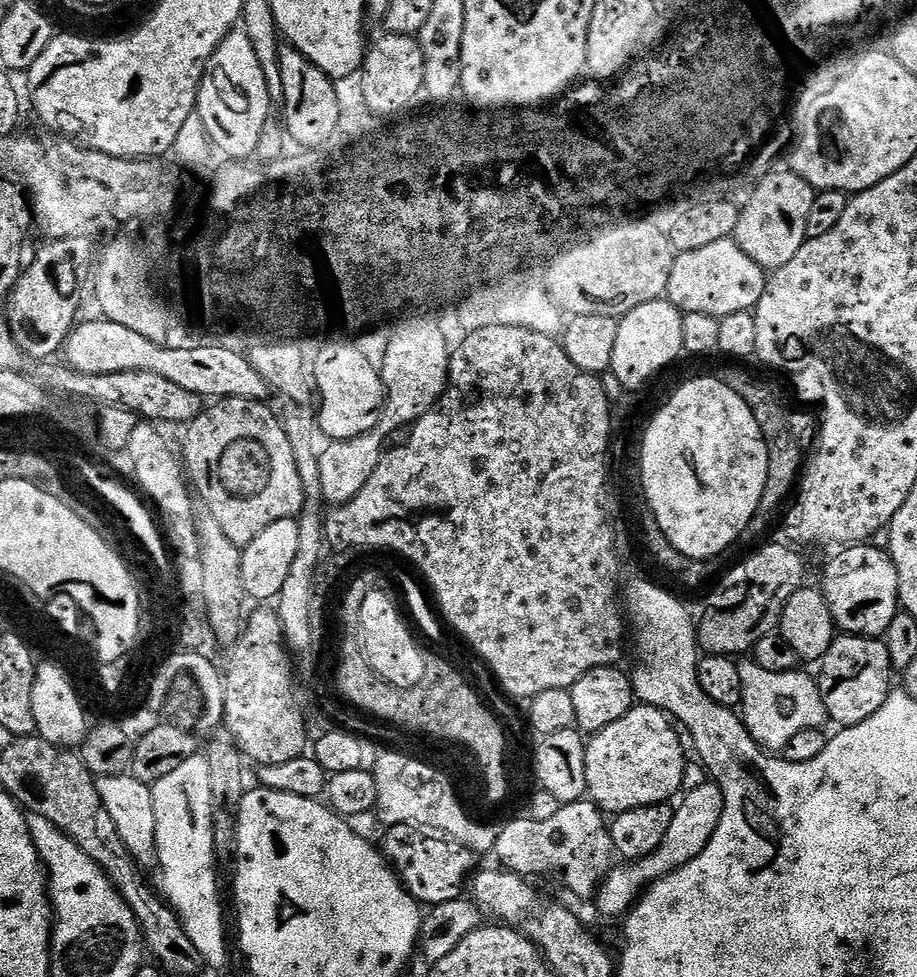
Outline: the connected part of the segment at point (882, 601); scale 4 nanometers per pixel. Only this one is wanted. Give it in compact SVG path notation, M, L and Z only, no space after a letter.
M865 542L845 547L828 564L824 572L822 591L841 633L853 636L880 638L887 633L901 611L900 575L896 563L883 547L875 548L875 543Z

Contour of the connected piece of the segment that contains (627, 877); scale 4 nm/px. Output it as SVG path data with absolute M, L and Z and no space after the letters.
M715 782L697 783L689 787L687 792L688 797L681 804L675 805L674 822L670 822L670 834L666 834L662 846L658 846L658 850L654 850L652 856L635 862L621 863L621 868L620 865L613 867L604 883L600 885L594 903L600 907L602 915L627 917L632 911L633 904L644 895L649 884L686 866L686 862L698 858L698 854L706 850L710 838L714 838L714 830L718 830L718 822L722 822L724 795L720 785Z

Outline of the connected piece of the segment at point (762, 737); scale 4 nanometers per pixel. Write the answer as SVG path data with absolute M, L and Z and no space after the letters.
M752 658L745 659L740 664L740 673L744 679L742 719L748 726L748 733L765 750L782 750L796 734L802 734L802 730L825 727L828 711L819 683L800 671L766 670Z

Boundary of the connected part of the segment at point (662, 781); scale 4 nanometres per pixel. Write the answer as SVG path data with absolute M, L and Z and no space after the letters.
M642 703L633 706L622 718L618 718L618 722L595 733L586 744L587 795L590 800L608 814L671 801L671 796L679 788L685 787L684 744L679 735L681 736L681 733L677 725L665 713L659 708Z

